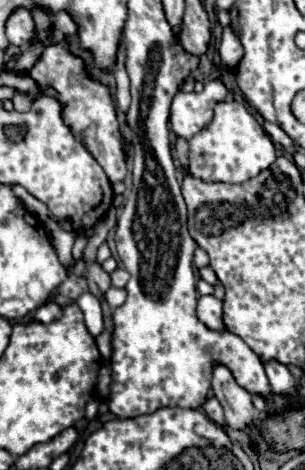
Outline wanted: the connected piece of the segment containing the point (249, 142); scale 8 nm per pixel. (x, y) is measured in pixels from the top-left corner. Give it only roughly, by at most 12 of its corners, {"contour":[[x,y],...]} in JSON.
{"contour":[[235,100],[189,140],[189,172],[245,182],[277,158],[269,134]]}

